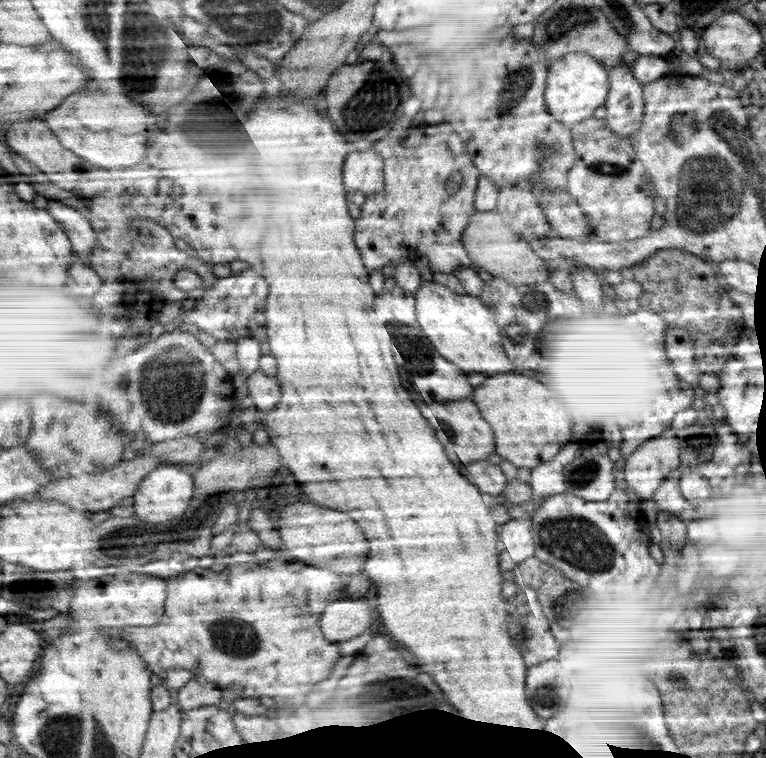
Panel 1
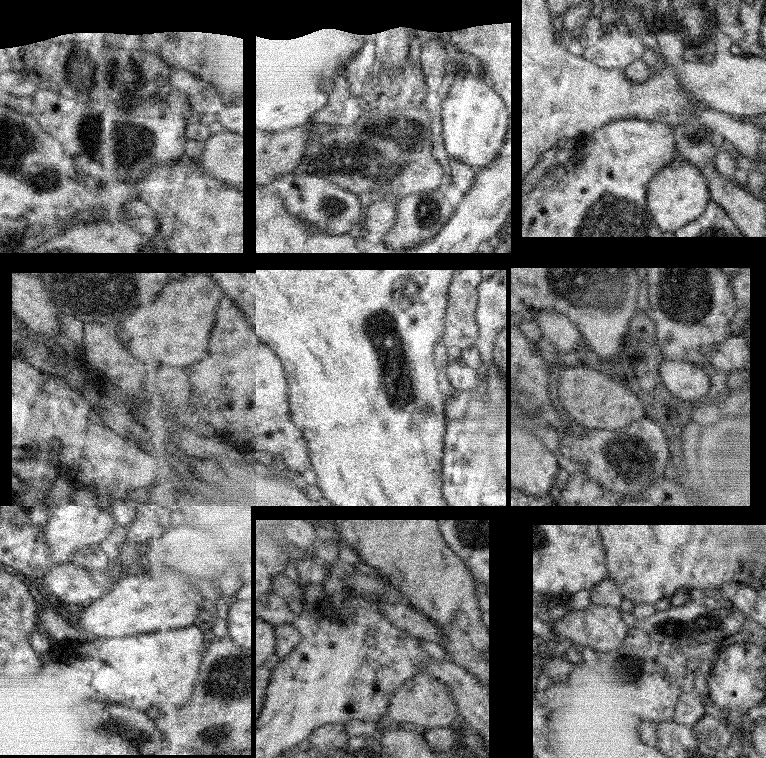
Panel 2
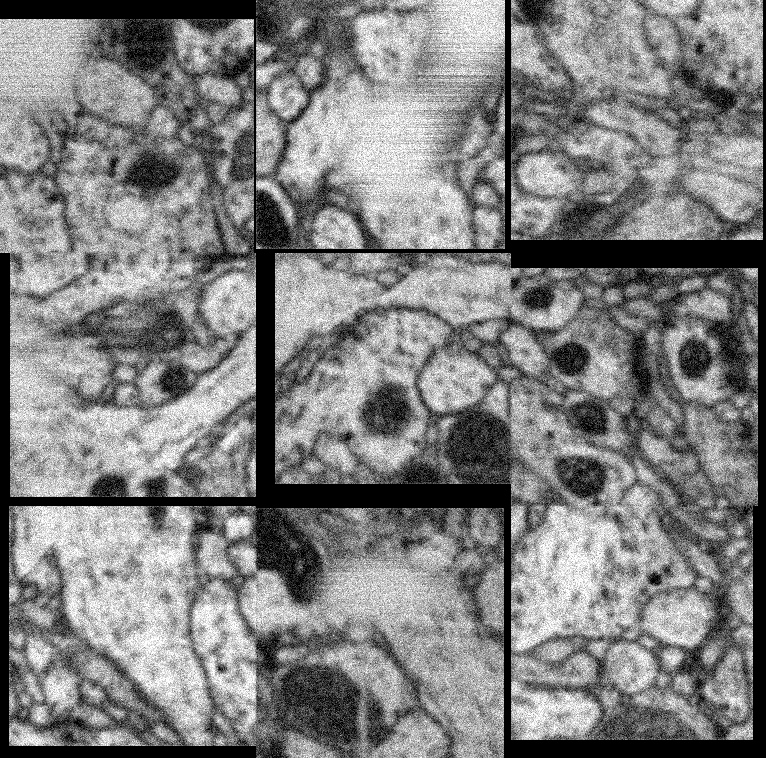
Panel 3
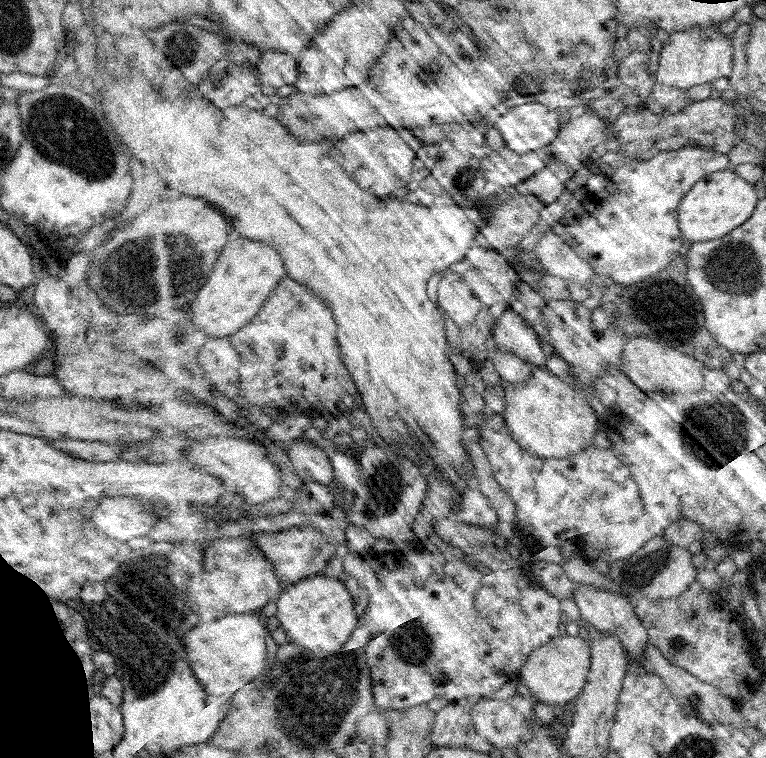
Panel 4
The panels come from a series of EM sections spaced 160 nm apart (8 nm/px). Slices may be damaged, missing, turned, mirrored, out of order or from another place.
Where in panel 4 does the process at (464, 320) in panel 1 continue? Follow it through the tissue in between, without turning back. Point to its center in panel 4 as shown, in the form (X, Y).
(549, 417)

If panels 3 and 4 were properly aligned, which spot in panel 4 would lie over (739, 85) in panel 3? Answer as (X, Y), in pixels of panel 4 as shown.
(295, 389)

